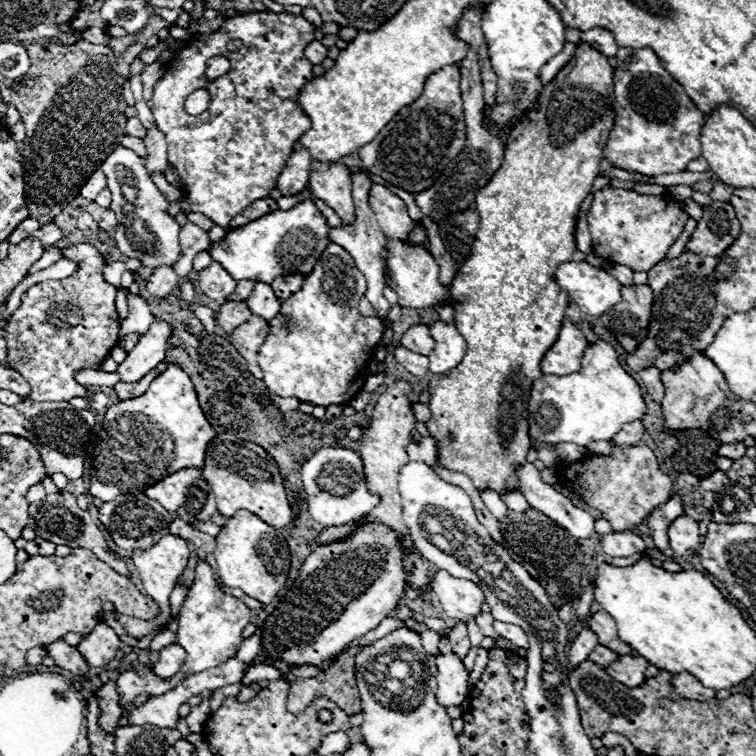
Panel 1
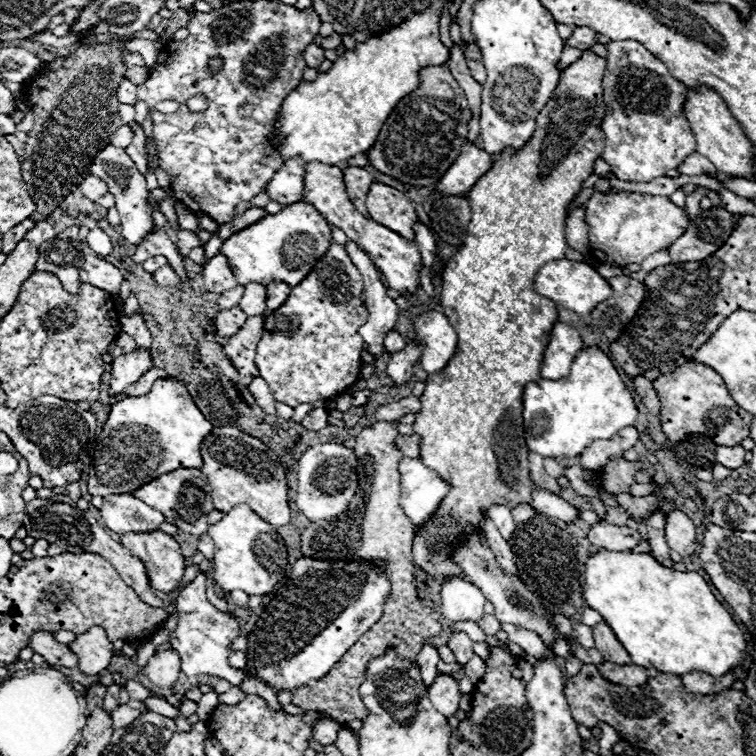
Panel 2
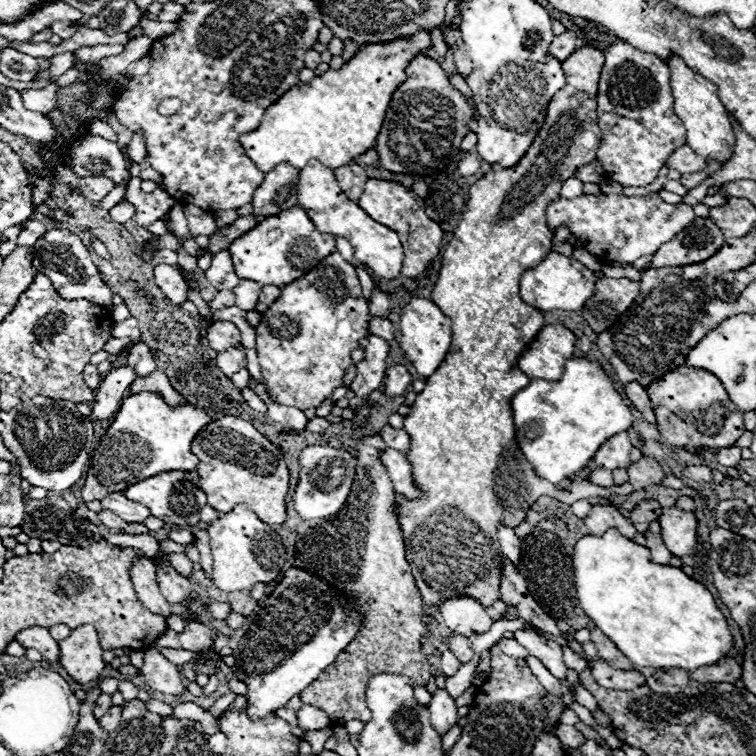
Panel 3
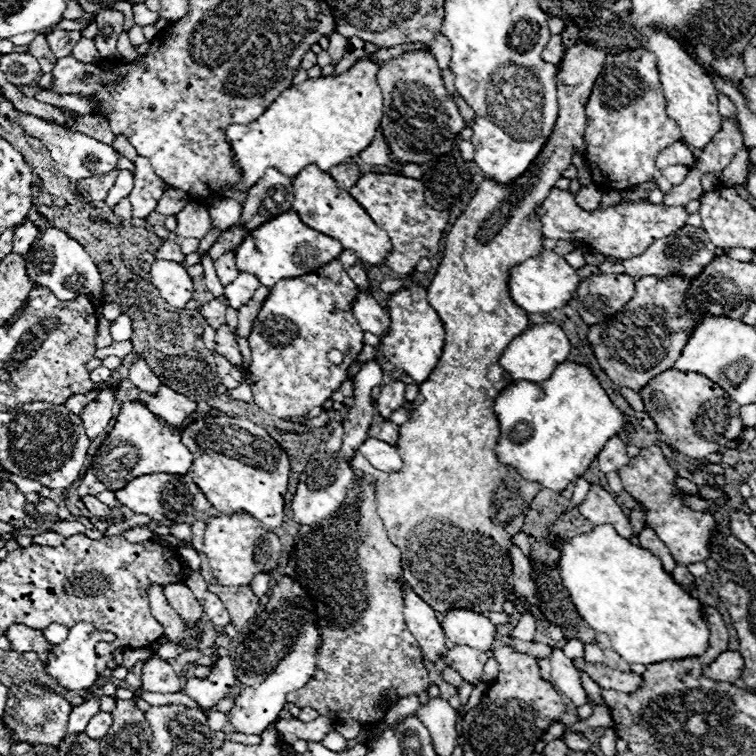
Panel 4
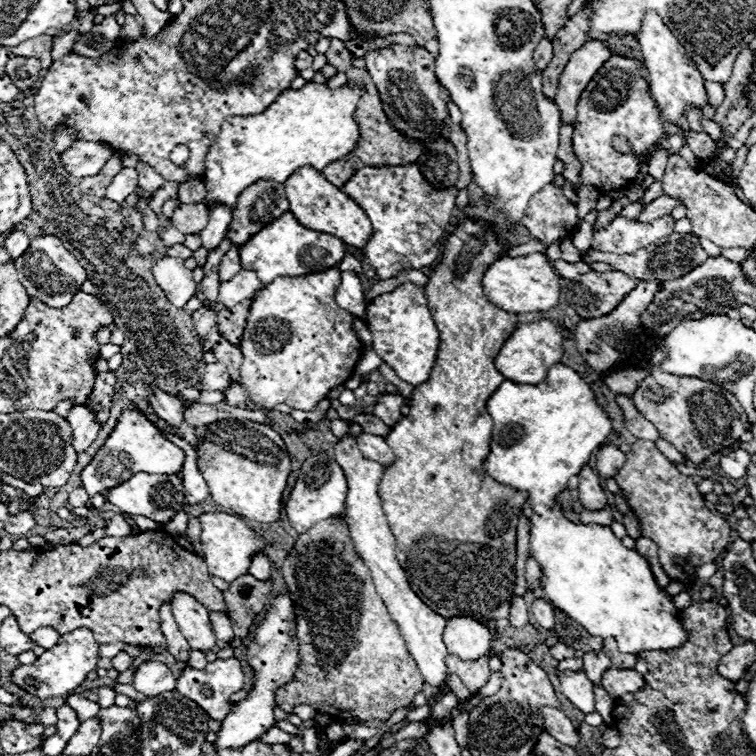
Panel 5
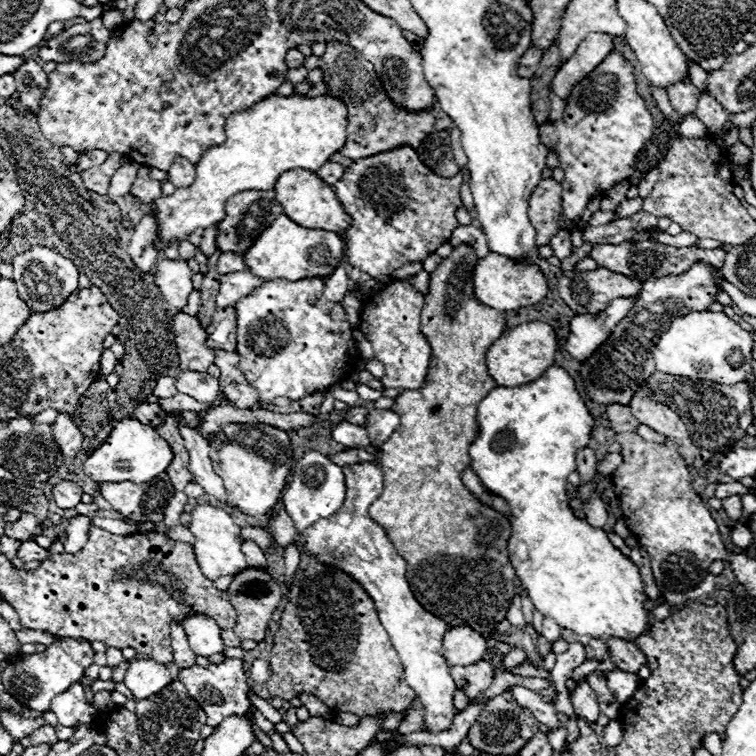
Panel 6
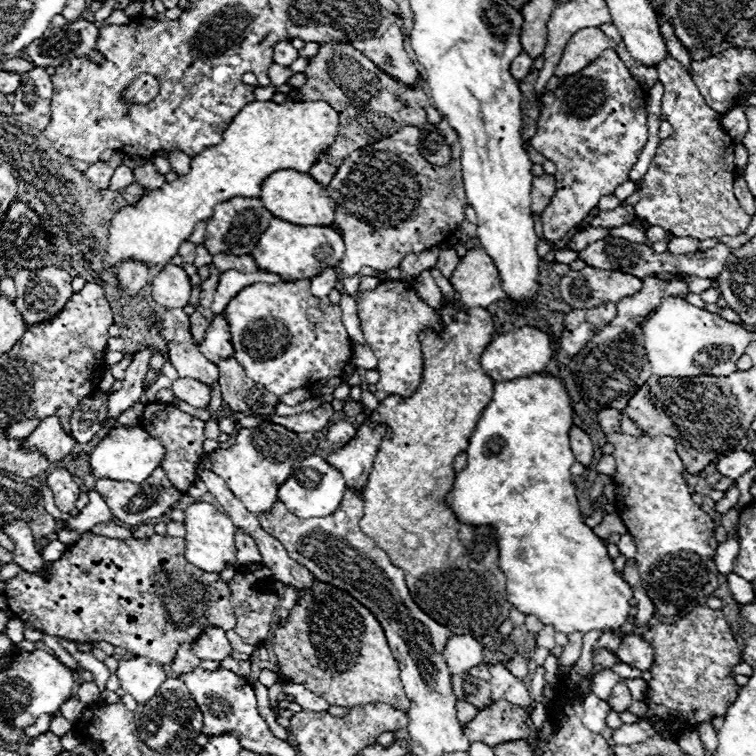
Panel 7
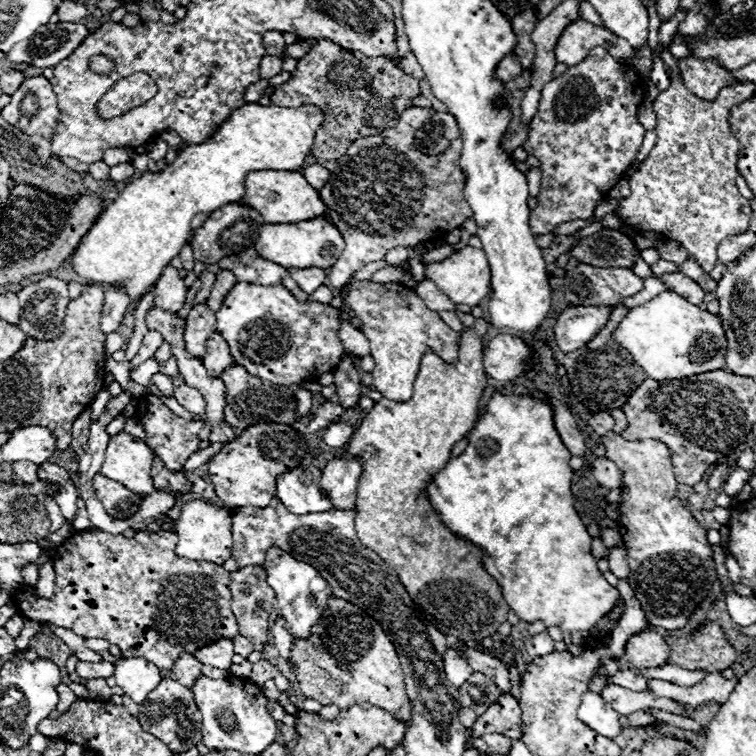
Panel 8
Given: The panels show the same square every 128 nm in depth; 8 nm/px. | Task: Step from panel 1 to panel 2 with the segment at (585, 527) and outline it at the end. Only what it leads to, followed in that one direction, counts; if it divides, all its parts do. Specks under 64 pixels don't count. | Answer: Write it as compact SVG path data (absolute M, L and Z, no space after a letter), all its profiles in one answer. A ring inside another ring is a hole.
M538 484L532 486L532 498L530 498L530 506L546 516L552 516L556 520L562 522L574 522L580 518L580 510L576 506L572 506L570 502L566 502L564 498L560 498L558 494L540 488Z

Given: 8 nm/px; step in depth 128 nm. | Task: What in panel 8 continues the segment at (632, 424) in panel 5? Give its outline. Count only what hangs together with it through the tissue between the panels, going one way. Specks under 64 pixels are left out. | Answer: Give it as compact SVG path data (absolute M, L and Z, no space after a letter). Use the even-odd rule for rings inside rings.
M598 412L598 414L590 416L588 424L594 428L594 432L598 432L600 436L604 436L604 434L612 432L612 428L614 428L614 418L612 418L608 412Z

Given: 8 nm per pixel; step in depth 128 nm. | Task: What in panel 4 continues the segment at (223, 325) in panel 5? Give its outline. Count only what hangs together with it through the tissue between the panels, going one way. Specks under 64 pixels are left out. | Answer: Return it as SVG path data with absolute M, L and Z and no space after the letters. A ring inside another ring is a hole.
M260 286L254 292L254 298L246 306L242 306L242 310L238 310L238 334L240 336L246 338L250 334L250 330L254 326L254 320L258 316L258 310L262 308L264 300L268 298L268 294L270 294L270 290L266 290L266 286Z

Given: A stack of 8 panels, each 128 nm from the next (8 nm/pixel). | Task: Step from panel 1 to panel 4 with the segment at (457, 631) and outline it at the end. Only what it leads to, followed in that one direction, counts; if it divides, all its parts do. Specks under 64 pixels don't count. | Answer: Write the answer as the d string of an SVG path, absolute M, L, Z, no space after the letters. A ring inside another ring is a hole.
M452 646L444 658L446 664L454 666L454 670L458 670L464 680L476 684L482 676L488 654L470 646Z

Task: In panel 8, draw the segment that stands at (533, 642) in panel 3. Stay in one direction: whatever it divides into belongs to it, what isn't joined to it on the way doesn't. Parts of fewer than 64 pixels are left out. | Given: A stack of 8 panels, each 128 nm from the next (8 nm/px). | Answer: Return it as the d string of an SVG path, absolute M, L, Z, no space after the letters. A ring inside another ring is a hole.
M586 692L582 696L578 718L586 722L586 726L590 726L594 732L606 738L616 738L622 730L618 722L618 714L596 692Z

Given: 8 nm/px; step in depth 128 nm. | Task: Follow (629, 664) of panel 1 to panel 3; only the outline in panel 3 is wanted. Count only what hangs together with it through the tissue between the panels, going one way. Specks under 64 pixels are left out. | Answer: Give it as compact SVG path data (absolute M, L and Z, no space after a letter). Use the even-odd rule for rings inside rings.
M592 660L590 670L594 674L594 680L598 680L598 684L604 688L632 690L636 686L646 684L646 676L640 674L638 670L618 670L602 660Z

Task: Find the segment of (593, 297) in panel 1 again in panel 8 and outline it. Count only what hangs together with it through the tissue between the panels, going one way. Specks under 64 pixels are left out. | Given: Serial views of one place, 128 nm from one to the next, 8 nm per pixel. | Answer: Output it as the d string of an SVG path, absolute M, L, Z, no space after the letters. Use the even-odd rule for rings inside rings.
M464 246L460 252L454 252L442 262L428 264L424 268L426 278L434 280L436 286L456 304L466 304L466 306L478 306L486 296L490 296L490 266L482 250L476 250L472 246Z

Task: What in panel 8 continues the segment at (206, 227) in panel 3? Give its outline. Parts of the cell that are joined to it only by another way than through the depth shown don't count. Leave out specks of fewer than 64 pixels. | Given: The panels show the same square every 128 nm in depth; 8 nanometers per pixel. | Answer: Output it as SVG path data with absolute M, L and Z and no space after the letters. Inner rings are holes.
M244 104L234 110L230 118L216 130L216 134L198 146L186 146L174 164L166 166L162 174L144 172L140 178L130 182L122 194L114 200L112 206L96 220L92 230L82 238L80 246L74 252L74 272L90 278L94 284L114 286L126 282L130 298L138 298L148 286L154 286L164 266L170 264L174 256L192 236L190 220L200 212L214 212L224 204L240 202L246 194L246 176L256 170L300 170L304 158L314 146L314 136L324 122L324 112L318 106L300 106L300 108L280 108L280 106L262 106L262 104Z

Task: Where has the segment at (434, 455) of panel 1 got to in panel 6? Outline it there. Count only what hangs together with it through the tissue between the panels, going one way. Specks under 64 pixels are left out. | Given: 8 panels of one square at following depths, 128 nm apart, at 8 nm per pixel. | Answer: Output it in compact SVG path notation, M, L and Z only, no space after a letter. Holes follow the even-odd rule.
M360 406L348 408L346 414L344 414L344 420L352 422L352 424L358 424L358 426L364 426L366 424L366 414L368 414L366 408L360 408Z

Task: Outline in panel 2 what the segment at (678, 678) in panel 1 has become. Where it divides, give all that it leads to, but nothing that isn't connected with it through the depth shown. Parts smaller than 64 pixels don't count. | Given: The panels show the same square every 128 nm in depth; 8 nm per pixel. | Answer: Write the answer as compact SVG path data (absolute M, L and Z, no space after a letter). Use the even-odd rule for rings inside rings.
M682 674L682 684L686 688L686 692L692 694L718 694L724 688L730 688L734 682L732 674L726 674L722 678L708 678L706 674Z

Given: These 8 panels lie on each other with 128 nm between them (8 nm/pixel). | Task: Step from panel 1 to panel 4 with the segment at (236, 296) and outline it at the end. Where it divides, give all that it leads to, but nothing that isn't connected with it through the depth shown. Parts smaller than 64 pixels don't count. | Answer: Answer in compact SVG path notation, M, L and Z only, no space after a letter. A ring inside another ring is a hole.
M222 296L222 298L214 298L212 302L206 302L200 308L200 314L206 324L210 324L212 328L218 328L226 324L226 308L228 308L228 300Z

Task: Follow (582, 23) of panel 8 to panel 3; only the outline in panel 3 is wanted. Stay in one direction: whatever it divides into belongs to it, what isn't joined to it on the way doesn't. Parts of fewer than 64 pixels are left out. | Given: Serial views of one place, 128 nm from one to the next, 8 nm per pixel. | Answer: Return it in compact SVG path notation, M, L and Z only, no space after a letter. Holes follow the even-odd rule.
M580 48L574 52L574 56L562 62L566 86L548 104L546 120L534 138L534 144L526 150L516 166L502 168L500 164L494 164L490 172L470 186L458 230L442 254L442 268L432 290L432 302L452 322L452 344L446 360L432 376L426 378L426 388L416 396L414 406L404 418L404 430L412 438L410 452L406 456L410 456L414 466L414 482L426 490L426 496L418 502L406 502L404 498L400 500L400 528L406 538L406 560L410 562L414 576L422 578L430 588L428 594L422 594L422 600L428 606L436 606L436 602L442 598L446 600L464 594L478 598L478 602L484 606L490 606L494 600L498 600L502 552L496 540L496 526L506 522L508 526L516 528L540 496L548 494L572 506L580 498L612 494L626 496L634 492L630 484L602 488L586 480L574 480L570 488L558 490L548 480L538 478L532 470L532 464L524 458L518 442L514 440L516 432L510 406L512 396L530 382L526 374L516 374L518 356L544 326L544 312L520 298L520 278L522 272L526 272L530 266L536 266L542 262L540 258L546 258L548 252L552 252L554 230L550 230L546 220L548 204L560 198L562 184L574 176L576 168L596 160L602 134L594 112L598 108L596 94L602 66L604 54L594 48Z

